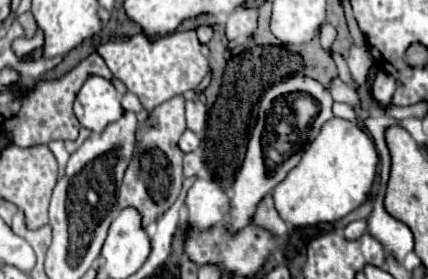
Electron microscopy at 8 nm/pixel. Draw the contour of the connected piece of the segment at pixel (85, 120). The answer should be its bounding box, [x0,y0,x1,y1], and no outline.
[75,75,123,133]

